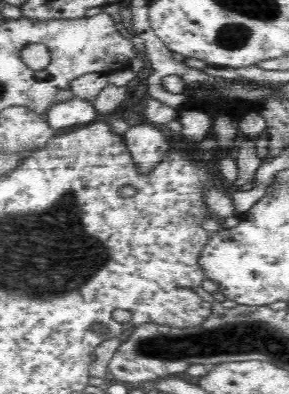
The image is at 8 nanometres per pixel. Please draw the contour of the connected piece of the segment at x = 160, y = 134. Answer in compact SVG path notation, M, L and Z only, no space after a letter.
M139 123L129 126L122 136L137 170L143 174L150 172L171 149L169 135L162 126Z

